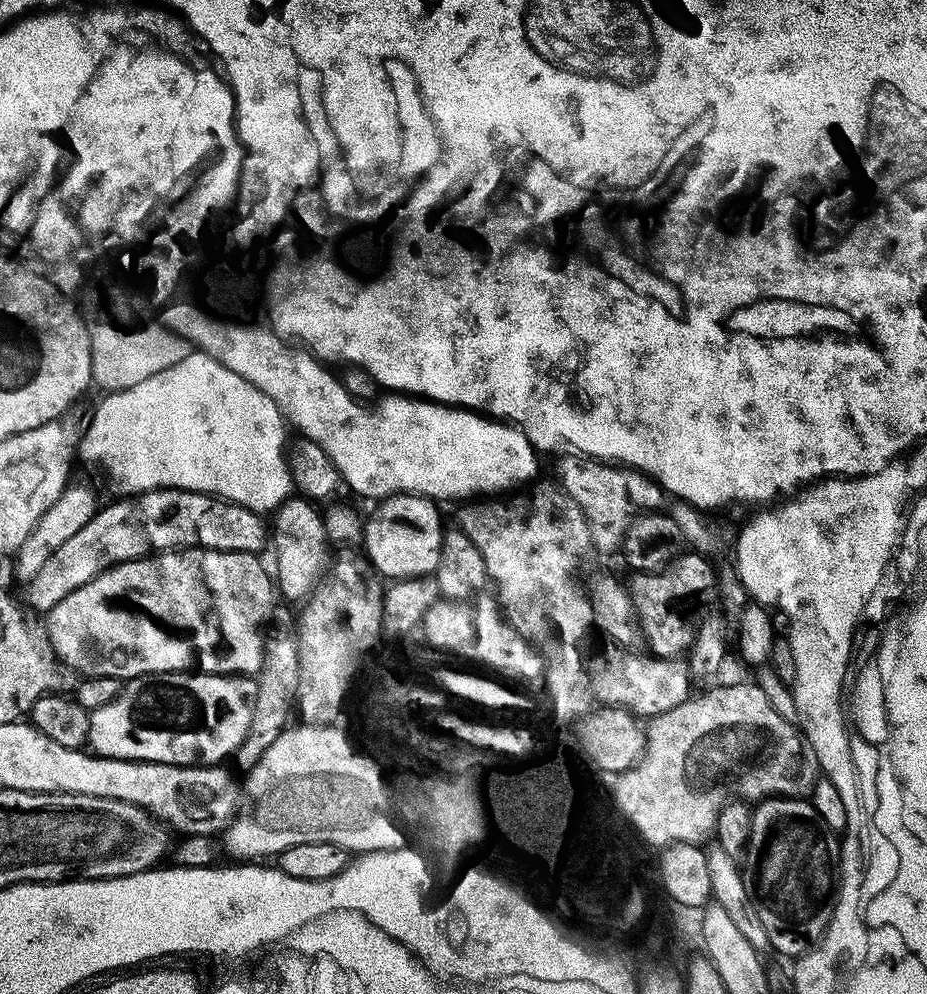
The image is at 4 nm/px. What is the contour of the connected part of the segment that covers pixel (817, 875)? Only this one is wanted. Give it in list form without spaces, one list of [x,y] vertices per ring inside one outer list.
[[[765,798],[751,809],[752,829],[748,835],[748,846],[742,856],[742,868],[746,873],[747,883],[750,885],[750,895],[752,905],[762,920],[762,926],[766,926],[769,945],[773,949],[777,948],[784,956],[795,958],[803,956],[828,929],[828,920],[832,916],[832,911],[836,905],[836,893],[838,891],[838,869],[840,867],[840,840],[835,835],[829,834],[828,827],[820,821],[814,806],[804,798]]]

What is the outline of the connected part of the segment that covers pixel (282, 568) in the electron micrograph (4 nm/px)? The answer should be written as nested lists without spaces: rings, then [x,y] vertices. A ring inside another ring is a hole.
[[[291,496],[286,503],[280,504],[274,514],[274,546],[276,542],[277,548],[274,576],[278,581],[279,595],[281,592],[288,602],[307,600],[312,595],[312,589],[320,583],[330,560],[330,545],[324,538],[324,518],[321,511],[315,508],[317,507],[311,501],[300,496]]]

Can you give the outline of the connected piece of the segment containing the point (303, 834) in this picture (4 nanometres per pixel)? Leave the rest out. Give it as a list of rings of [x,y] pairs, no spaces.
[[[297,723],[295,726],[285,728],[282,734],[278,734],[278,738],[274,738],[272,745],[266,749],[266,754],[262,754],[262,758],[258,758],[258,762],[247,772],[242,780],[242,796],[243,803],[237,807],[236,815],[232,817],[230,823],[223,829],[224,848],[232,856],[237,856],[237,861],[248,862],[252,856],[269,856],[275,857],[282,850],[286,850],[290,846],[298,846],[306,842],[330,842],[339,848],[348,849],[352,854],[363,854],[365,852],[385,852],[386,850],[394,850],[402,846],[399,829],[393,821],[392,809],[389,807],[387,792],[384,792],[383,784],[376,777],[372,765],[365,763],[365,760],[357,759],[357,745],[348,748],[348,744],[344,743],[343,736],[333,732],[327,724],[305,724]]]

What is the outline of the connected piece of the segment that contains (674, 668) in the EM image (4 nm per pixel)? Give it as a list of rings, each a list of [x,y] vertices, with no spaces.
[[[615,646],[609,649],[600,669],[594,672],[590,680],[595,699],[601,705],[626,708],[637,718],[651,718],[666,714],[666,710],[674,710],[674,706],[682,706],[682,702],[693,695],[694,681],[683,659],[661,660],[659,656],[641,654],[636,650]]]

